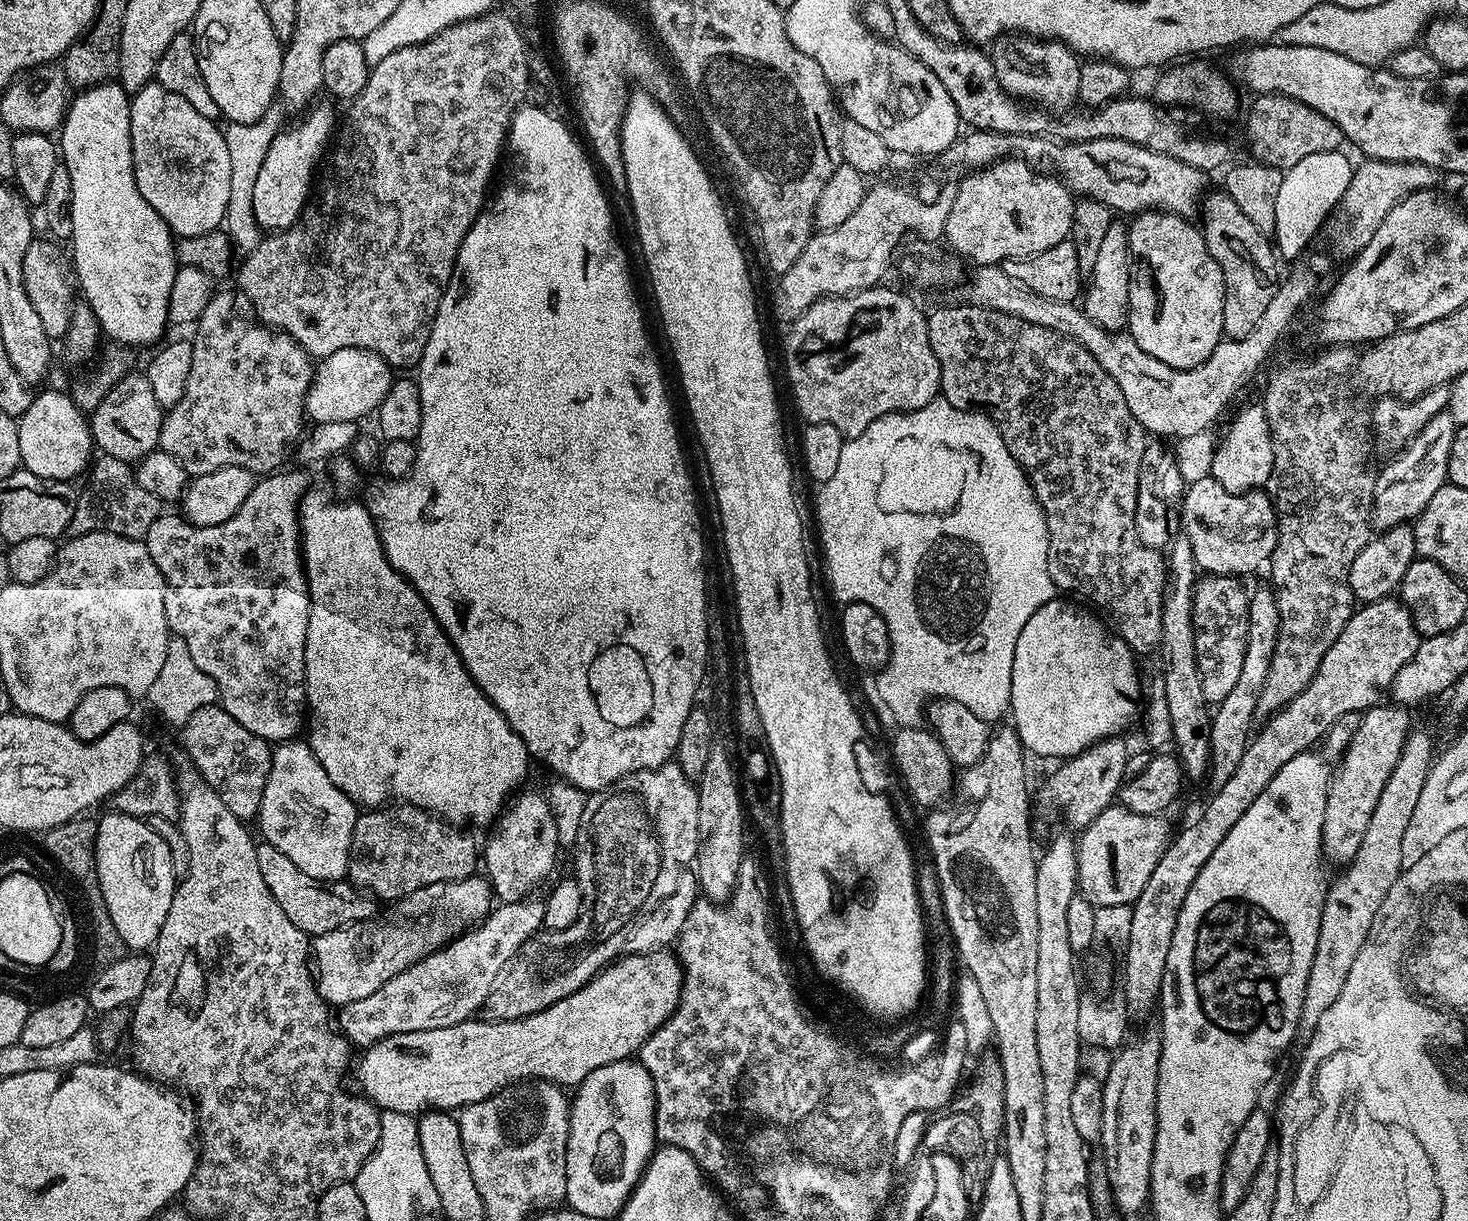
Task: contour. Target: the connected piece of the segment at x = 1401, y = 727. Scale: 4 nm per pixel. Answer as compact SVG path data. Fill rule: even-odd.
M1381 702L1363 713L1358 734L1348 743L1348 749L1339 757L1332 779L1328 781L1326 798L1326 818L1322 822L1322 842L1324 855L1339 866L1347 866L1358 854L1366 826L1370 823L1370 814L1378 806L1378 797L1386 786L1386 778L1394 774L1402 746L1410 731L1407 707L1395 702ZM1388 703L1388 704L1387 704Z

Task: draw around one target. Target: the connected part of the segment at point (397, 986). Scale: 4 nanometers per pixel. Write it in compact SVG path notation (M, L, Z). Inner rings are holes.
M529 898L518 904L497 903L481 923L457 935L447 946L437 948L414 966L402 970L402 974L390 978L390 982L386 982L382 990L374 990L374 994L367 998L343 1005L339 1009L340 1016L338 1012L339 1031L348 1039L349 1044L367 1046L394 1034L410 1034L414 1030L438 1030L442 1026L454 1026L463 1020L473 1019L483 1009L490 990L508 963L516 959L527 940L544 928L545 901L536 899Z

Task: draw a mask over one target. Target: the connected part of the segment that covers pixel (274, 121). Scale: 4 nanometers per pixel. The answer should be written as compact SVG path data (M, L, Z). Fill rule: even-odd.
M274 102L258 122L229 123L223 131L226 150L230 151L230 199L227 202L227 213L224 215L224 230L233 244L233 251L242 258L253 253L264 237L257 219L254 218L254 186L273 139L283 129L284 116L286 117L286 112L283 105Z

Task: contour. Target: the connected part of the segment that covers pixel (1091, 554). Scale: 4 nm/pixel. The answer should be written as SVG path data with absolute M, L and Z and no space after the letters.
M960 302L957 308L936 308L927 313L928 333L930 334L930 350L940 363L940 390L942 399L950 402L958 410L982 412L989 416L1000 428L1002 438L1010 450L1010 454L1020 463L1020 469L1028 475L1030 486L1034 490L1040 509L1044 512L1048 527L1048 573L1052 579L1053 589L1071 594L1073 597L1085 596L1089 605L1097 604L1105 608L1117 624L1115 631L1128 643L1133 653L1155 653L1160 647L1162 634L1162 610L1164 609L1164 593L1166 591L1166 560L1155 548L1148 548L1138 538L1136 529L1136 503L1138 502L1138 474L1146 443L1146 433L1140 423L1130 414L1130 406L1126 406L1126 398L1122 398L1122 390L1118 390L1118 382L1102 370L1102 366L1078 342L1058 334L1054 330L1046 330L1046 326L1034 326L1034 322L1022 322L1022 318L1014 318L1010 314L1002 314L998 310L979 308L967 302Z

